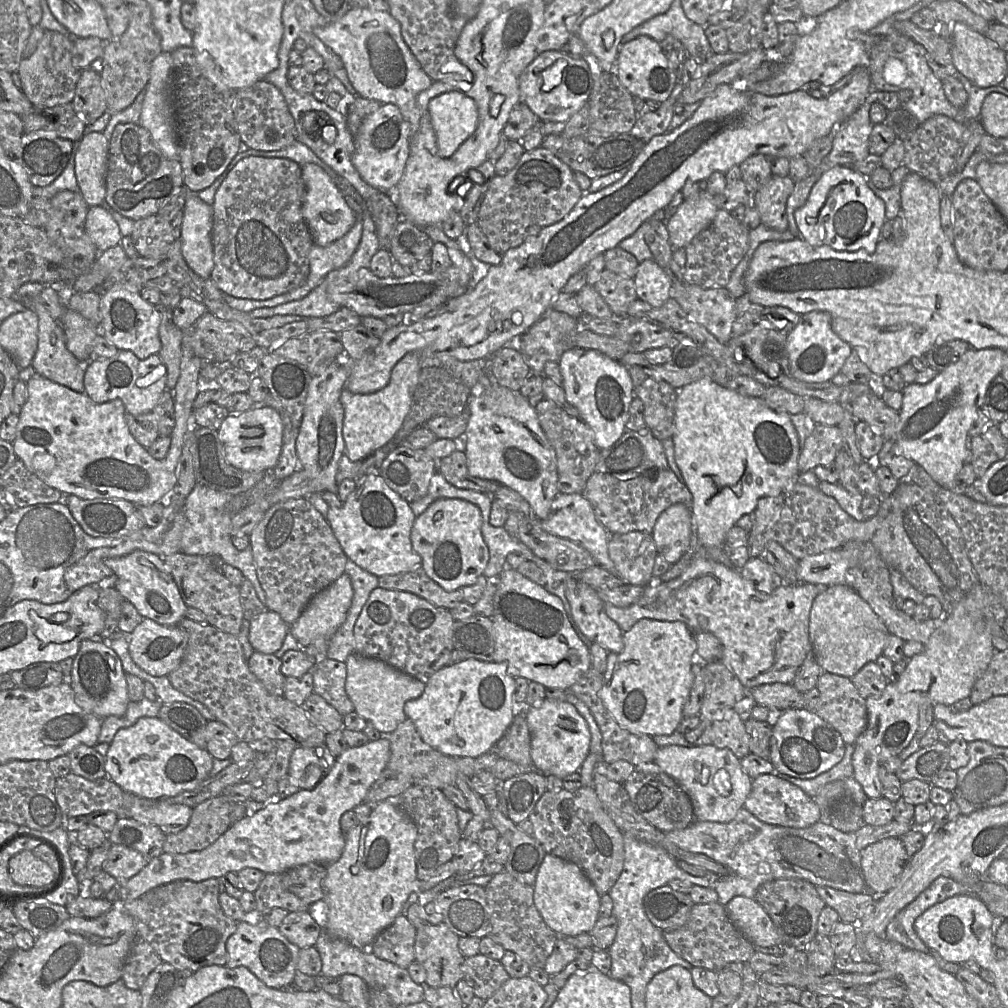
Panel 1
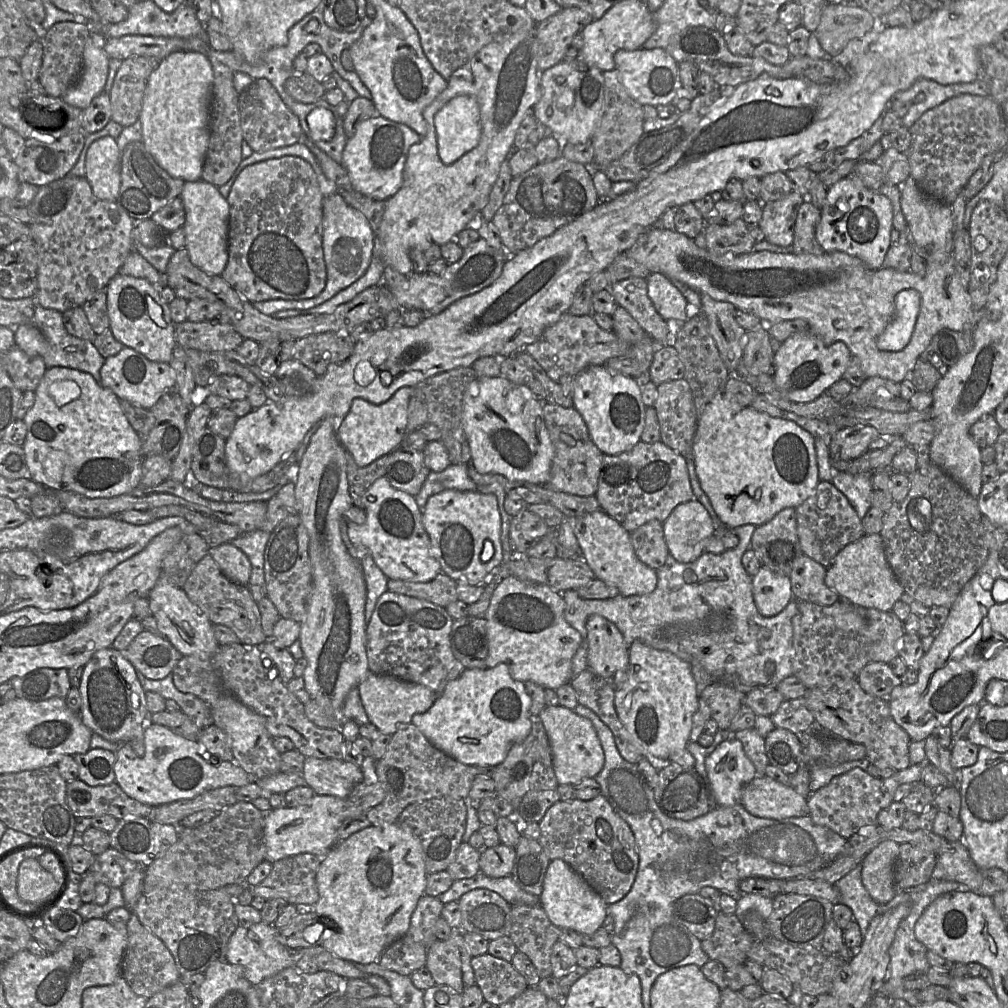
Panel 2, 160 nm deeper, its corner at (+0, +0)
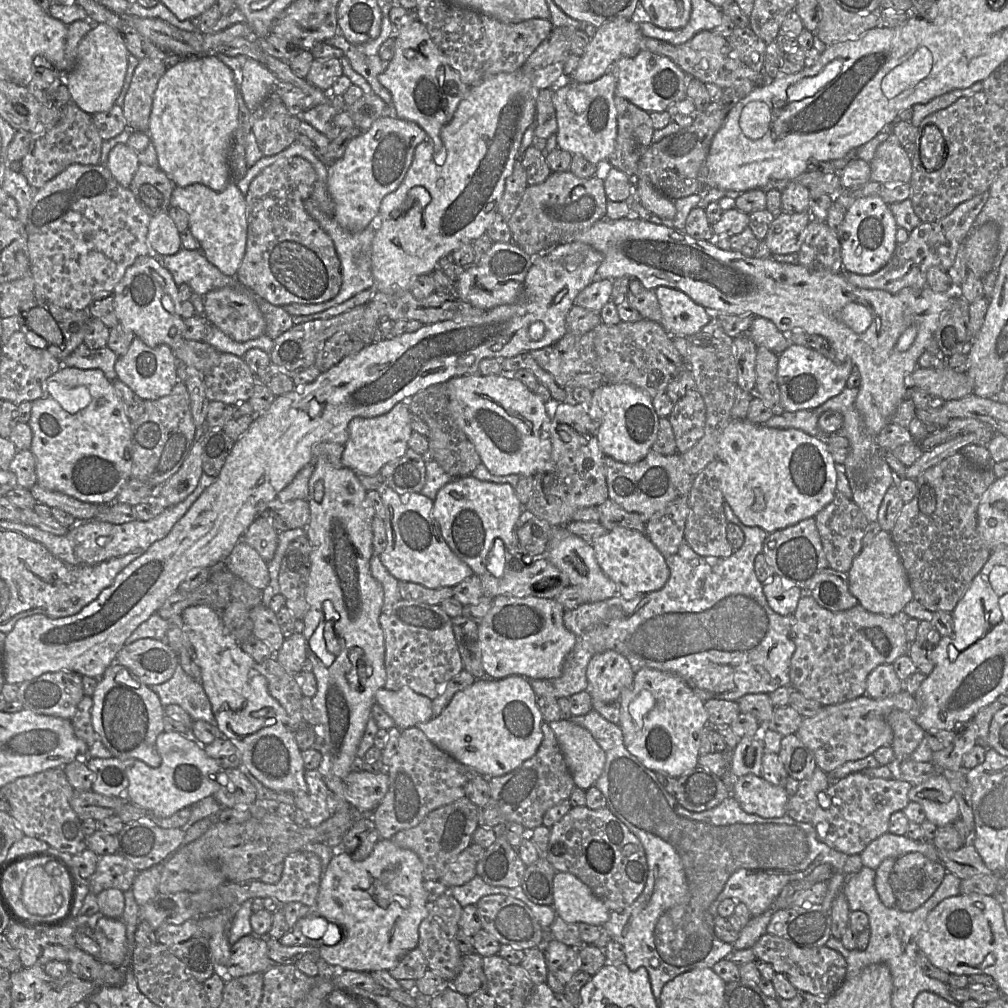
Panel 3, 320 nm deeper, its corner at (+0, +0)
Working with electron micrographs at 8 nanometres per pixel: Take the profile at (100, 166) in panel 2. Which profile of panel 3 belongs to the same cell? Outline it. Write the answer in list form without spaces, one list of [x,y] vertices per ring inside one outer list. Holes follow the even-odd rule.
[[[127,144],[114,146],[106,163],[106,167],[112,176],[124,188],[129,188],[139,165],[136,152]]]

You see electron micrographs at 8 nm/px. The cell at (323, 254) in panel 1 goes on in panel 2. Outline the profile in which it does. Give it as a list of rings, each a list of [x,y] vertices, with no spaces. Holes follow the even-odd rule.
[[[301,142],[293,144],[288,147],[268,150],[265,152],[255,152],[248,158],[242,159],[237,170],[229,181],[218,188],[220,194],[227,198],[232,185],[237,179],[239,173],[247,166],[252,165],[257,162],[281,158],[284,156],[297,156],[306,160],[314,170],[320,190],[324,195],[322,202],[322,213],[323,213],[323,236],[322,236],[322,247],[324,260],[326,264],[327,278],[324,290],[316,297],[304,300],[267,300],[253,303],[254,308],[264,315],[271,316],[279,311],[283,310],[306,310],[316,307],[327,300],[331,299],[341,290],[347,288],[355,281],[357,281],[361,276],[367,271],[371,260],[374,256],[374,232],[365,216],[358,210],[350,206],[344,198],[337,192],[337,187],[335,183],[329,180],[323,173],[316,157],[310,151],[310,149]]]

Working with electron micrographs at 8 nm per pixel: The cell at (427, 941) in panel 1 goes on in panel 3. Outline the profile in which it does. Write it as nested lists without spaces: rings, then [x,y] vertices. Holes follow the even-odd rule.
[[[477,952],[463,955],[461,970],[450,986],[465,996],[487,992],[487,978],[483,971],[482,959]]]

